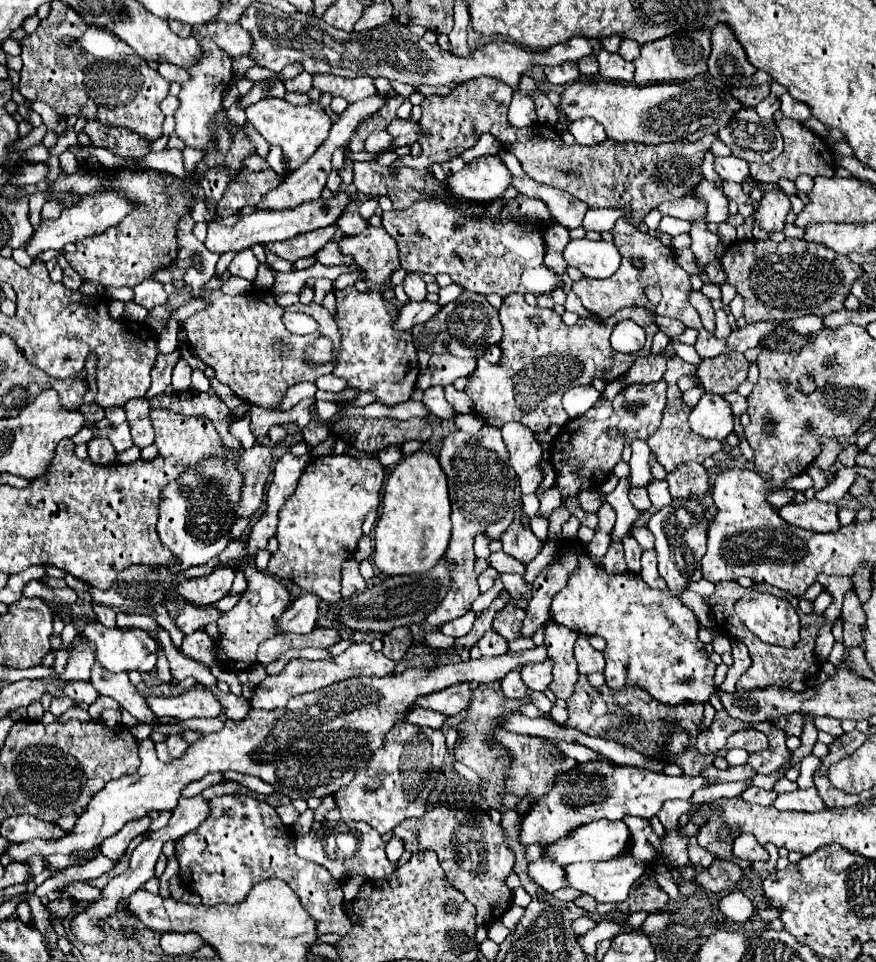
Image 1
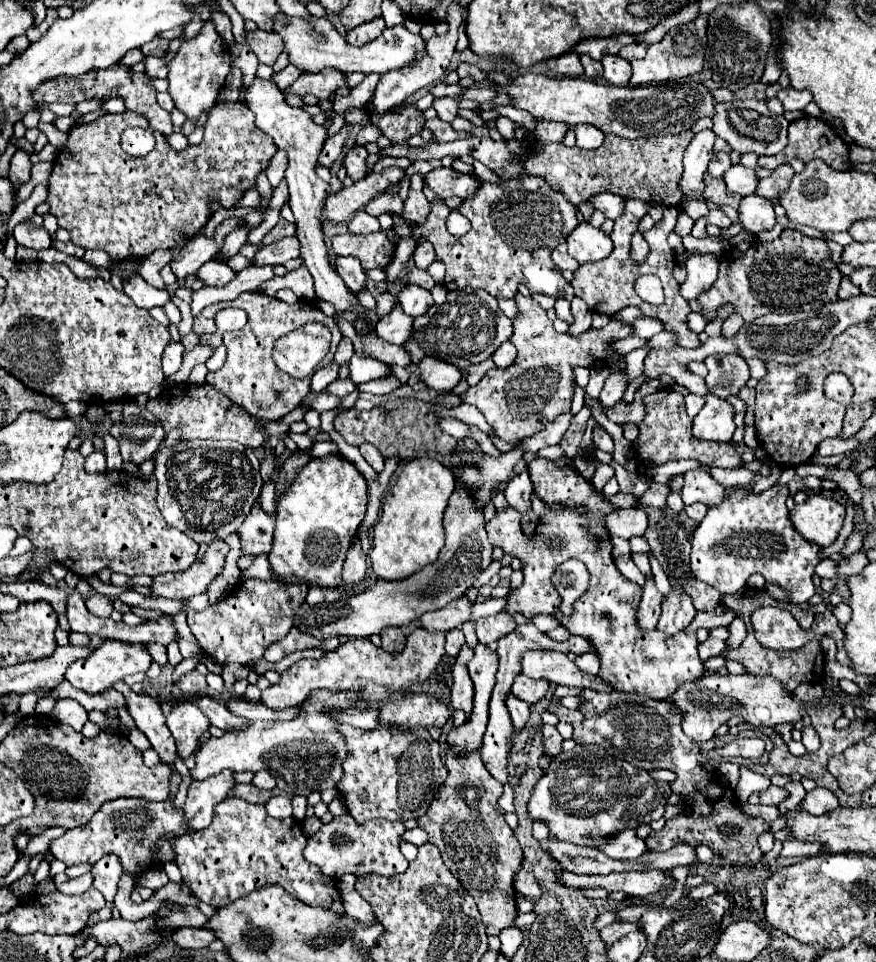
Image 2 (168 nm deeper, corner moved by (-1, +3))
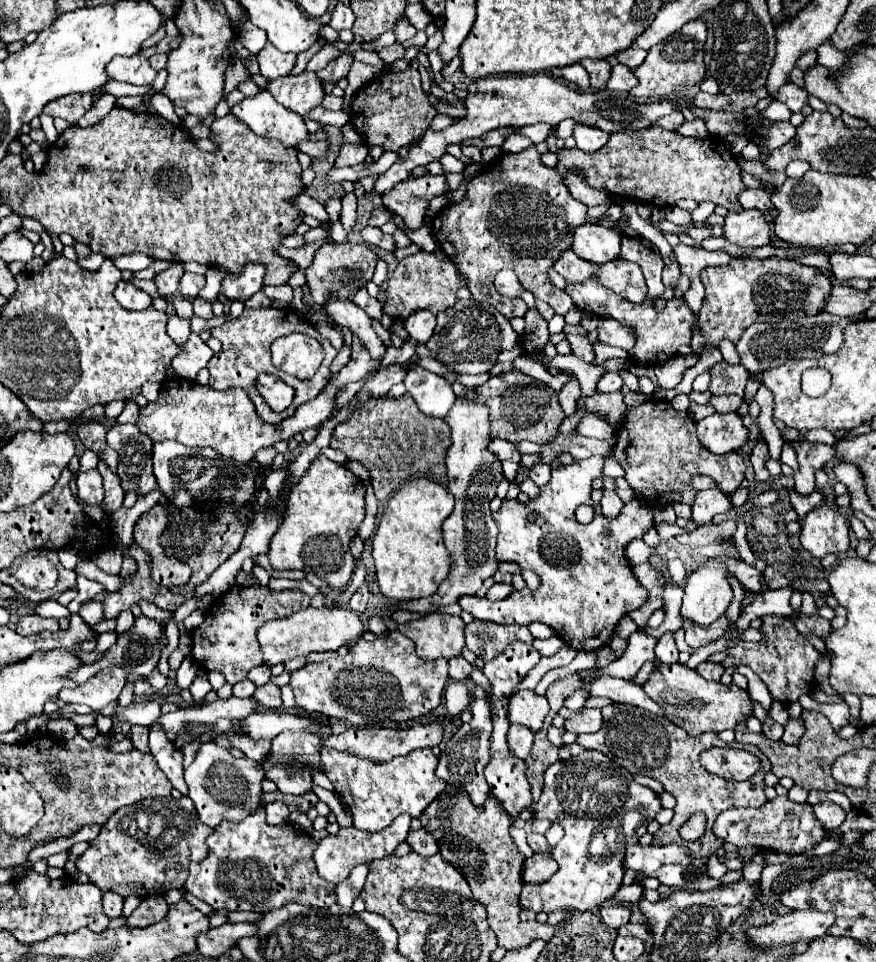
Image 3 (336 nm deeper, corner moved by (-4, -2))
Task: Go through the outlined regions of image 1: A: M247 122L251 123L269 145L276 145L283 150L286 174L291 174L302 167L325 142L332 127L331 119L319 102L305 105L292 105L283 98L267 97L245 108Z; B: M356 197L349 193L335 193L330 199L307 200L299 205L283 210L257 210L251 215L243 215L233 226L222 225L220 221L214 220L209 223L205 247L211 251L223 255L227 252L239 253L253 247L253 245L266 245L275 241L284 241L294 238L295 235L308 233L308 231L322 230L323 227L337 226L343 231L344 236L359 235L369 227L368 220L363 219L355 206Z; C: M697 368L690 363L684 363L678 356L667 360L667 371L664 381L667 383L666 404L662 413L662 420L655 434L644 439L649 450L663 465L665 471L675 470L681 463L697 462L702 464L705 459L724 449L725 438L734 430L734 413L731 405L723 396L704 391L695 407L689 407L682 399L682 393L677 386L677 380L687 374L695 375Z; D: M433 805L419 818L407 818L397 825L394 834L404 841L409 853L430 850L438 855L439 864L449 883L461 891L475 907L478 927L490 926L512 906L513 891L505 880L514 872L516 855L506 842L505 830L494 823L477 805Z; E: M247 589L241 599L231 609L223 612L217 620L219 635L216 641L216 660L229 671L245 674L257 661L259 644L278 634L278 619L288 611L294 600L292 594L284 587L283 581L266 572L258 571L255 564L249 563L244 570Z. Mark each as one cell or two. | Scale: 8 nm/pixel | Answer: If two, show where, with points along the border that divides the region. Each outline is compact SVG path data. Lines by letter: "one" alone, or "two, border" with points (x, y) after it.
A: one
B: two, border (355, 206), (350, 207), (335, 222), (336, 225)
C: two, border (692, 407), (688, 415), (690, 428), (696, 434), (723, 443)
D: one
E: one

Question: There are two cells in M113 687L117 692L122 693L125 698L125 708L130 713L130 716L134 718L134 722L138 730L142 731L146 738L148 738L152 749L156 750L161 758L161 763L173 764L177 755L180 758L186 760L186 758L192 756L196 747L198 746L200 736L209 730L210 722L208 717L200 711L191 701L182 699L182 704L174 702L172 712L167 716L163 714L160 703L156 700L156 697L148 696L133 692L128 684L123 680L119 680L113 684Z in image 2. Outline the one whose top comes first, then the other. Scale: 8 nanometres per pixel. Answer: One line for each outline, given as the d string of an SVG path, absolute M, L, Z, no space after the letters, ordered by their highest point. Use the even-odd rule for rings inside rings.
M123 680L115 682L113 687L124 696L125 708L134 718L138 730L146 735L152 744L152 749L160 756L161 763L172 765L177 758L177 748L166 724L166 715L163 714L156 697L133 692Z
M191 701L174 702L172 712L166 716L166 724L175 740L177 755L186 760L198 746L200 736L209 730L208 717Z

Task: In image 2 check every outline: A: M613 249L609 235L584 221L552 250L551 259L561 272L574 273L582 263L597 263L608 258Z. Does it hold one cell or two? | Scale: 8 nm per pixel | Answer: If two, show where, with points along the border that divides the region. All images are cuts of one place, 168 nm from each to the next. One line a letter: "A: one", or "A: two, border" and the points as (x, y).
A: two, border (566, 239), (567, 252), (579, 264)

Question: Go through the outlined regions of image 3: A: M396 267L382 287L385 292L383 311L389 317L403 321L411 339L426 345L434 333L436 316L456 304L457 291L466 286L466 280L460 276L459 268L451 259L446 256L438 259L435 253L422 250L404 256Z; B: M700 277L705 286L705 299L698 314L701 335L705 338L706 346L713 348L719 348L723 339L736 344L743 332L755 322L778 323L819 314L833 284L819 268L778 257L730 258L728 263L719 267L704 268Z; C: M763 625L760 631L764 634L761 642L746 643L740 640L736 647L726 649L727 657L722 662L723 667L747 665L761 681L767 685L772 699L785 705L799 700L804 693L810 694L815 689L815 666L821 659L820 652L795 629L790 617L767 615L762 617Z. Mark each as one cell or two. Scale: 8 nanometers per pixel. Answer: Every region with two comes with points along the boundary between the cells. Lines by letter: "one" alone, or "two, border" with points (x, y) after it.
A: two, border (436, 315), (422, 309), (412, 312), (403, 321)
B: one
C: one

